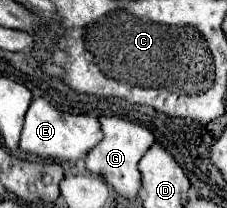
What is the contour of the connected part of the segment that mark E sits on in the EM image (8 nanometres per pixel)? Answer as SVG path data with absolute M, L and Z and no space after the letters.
M34 97L28 111L26 121L20 137L20 149L26 153L40 155L44 159L58 159L60 163L70 161L76 163L84 159L84 155L102 139L102 131L98 125L98 119L92 115L70 115L64 111L58 111L48 99Z

